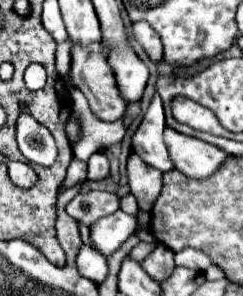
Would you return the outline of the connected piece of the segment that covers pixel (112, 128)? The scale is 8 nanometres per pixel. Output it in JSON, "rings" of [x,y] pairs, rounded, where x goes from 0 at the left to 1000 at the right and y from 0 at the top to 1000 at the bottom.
{"rings":[[[313,294],[288,304],[296,382],[333,402],[333,466],[300,486],[300,524],[358,547],[399,503],[432,503],[465,483],[490,483],[514,459],[506,409],[424,416],[379,382],[346,318]]]}

